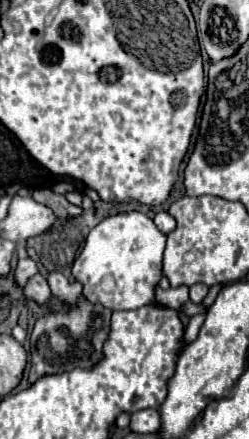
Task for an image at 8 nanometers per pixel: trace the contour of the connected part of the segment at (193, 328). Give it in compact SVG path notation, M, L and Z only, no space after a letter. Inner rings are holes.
M204 312L204 314L197 314L190 318L189 323L185 328L185 335L187 334L188 338L183 338L183 343L185 345L189 345L197 338L199 330L206 318L206 313L207 312Z

